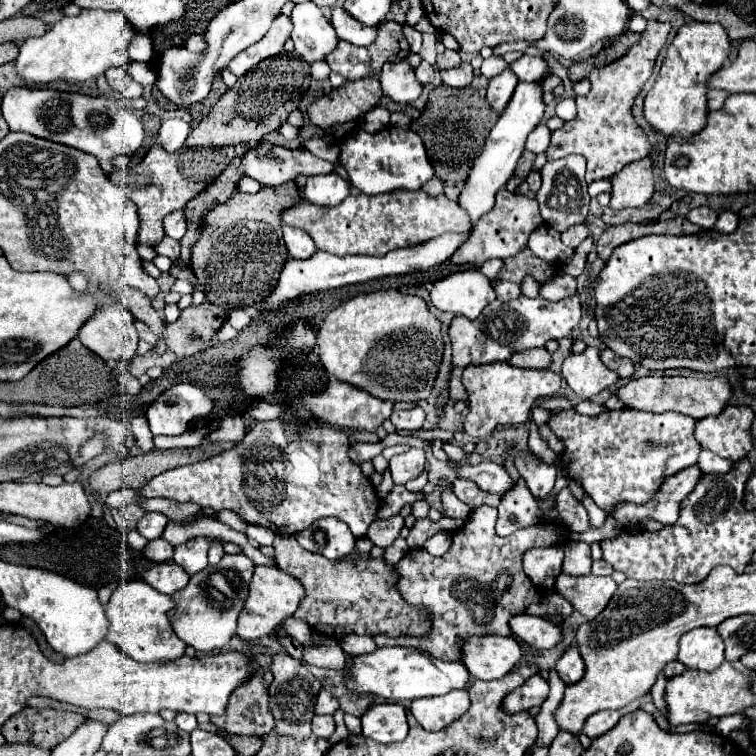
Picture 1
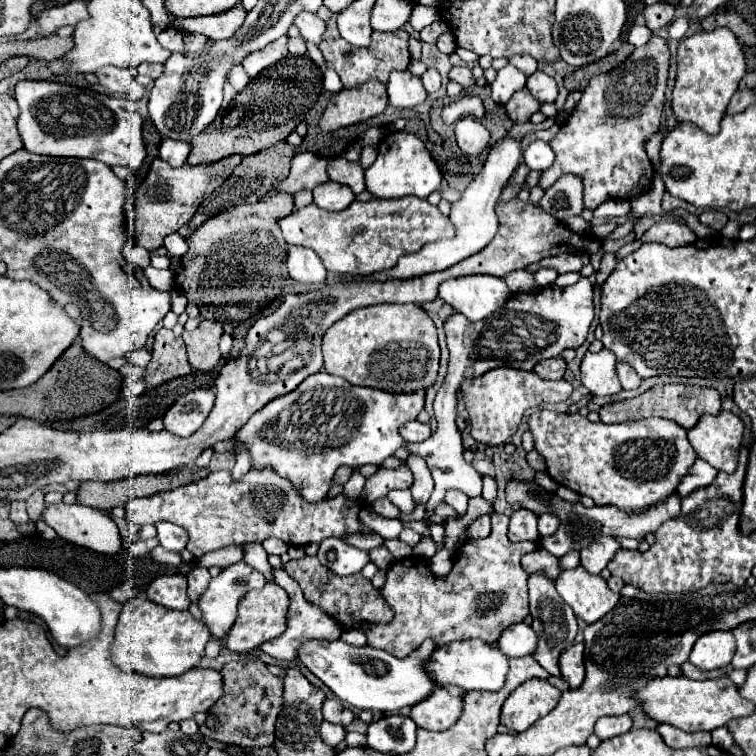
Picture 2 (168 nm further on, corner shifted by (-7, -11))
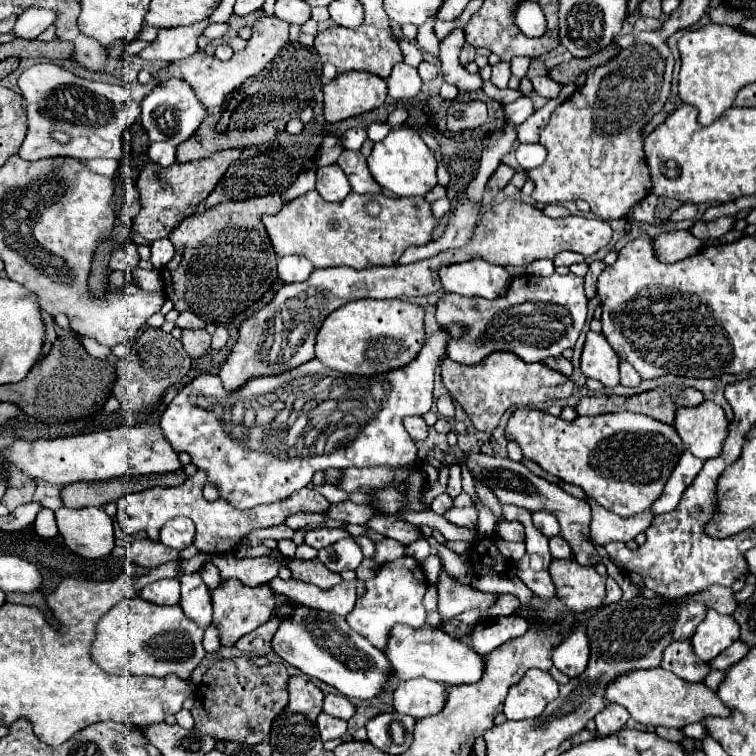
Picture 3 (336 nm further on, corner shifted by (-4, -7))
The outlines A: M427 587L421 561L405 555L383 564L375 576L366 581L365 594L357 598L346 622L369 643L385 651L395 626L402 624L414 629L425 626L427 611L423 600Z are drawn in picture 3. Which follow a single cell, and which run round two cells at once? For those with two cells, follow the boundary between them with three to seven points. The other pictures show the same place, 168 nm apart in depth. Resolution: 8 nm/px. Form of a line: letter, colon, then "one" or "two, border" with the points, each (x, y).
A: one

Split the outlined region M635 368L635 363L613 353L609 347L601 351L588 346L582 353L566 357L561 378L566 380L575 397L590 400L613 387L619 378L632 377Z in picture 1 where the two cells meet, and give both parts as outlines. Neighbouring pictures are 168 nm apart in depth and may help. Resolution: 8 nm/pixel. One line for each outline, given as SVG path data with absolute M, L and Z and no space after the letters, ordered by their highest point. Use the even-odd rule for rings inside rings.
M588 346L578 355L568 355L562 364L561 378L580 400L590 400L619 380L617 373L604 366L600 352L600 349Z
M609 347L602 349L600 352L600 360L602 360L604 366L617 373L621 379L634 375L635 363L626 359L626 357L620 357L617 353L613 353Z

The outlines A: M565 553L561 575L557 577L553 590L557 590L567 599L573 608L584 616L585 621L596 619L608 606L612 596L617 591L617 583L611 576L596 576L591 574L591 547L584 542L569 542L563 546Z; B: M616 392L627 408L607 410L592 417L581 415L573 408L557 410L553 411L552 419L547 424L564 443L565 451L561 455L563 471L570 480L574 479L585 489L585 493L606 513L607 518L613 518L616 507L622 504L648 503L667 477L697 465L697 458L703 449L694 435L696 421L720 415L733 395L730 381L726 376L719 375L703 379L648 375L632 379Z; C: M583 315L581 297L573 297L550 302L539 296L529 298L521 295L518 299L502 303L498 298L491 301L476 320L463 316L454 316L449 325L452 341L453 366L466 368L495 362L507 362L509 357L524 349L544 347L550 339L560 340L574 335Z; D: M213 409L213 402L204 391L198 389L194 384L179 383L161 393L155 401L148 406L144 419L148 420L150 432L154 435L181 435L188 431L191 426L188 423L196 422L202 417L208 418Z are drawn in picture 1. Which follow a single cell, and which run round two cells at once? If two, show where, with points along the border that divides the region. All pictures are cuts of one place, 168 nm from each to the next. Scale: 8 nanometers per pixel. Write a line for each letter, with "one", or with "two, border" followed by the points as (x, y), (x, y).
A: two, border (561, 574), (576, 575), (590, 574)
B: two, border (627, 408), (636, 408), (656, 413), (672, 410), (687, 414), (696, 420)
C: one
D: one

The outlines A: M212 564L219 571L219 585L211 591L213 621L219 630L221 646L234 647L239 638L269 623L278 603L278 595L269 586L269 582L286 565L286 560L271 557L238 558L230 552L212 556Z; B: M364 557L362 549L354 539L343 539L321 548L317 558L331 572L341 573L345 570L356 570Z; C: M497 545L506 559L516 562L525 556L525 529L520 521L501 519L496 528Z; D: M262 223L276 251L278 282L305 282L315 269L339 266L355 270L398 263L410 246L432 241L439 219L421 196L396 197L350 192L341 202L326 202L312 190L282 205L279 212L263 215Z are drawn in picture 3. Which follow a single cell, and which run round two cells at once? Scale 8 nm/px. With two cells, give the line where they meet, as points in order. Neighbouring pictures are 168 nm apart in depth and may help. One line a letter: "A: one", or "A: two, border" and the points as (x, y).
A: two, border (219, 583), (235, 578), (251, 587), (263, 583), (268, 584)
B: one
C: two, border (497, 537), (499, 536), (508, 541), (522, 542)
D: two, border (278, 257), (293, 253), (301, 254), (315, 268)

